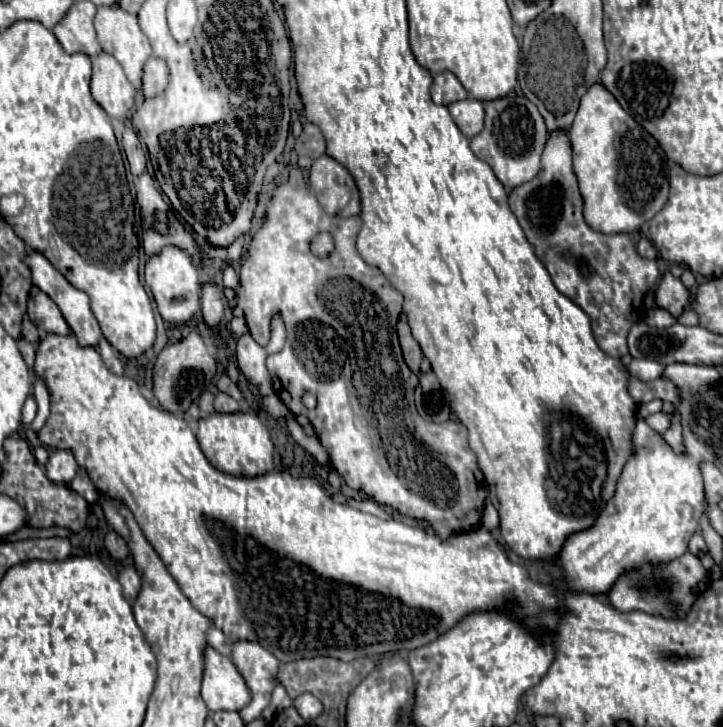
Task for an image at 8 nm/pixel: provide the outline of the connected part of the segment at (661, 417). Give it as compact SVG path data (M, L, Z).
M664 412L650 414L650 416L646 418L646 422L648 422L648 426L650 426L650 428L654 428L656 432L664 434L664 432L668 430L668 426L670 426L670 414L664 414Z

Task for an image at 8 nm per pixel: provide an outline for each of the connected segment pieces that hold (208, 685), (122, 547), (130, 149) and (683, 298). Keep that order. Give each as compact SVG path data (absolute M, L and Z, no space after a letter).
M212 646L204 650L204 678L202 700L216 710L242 710L250 702L250 692L244 678L230 658L218 654Z
M110 530L104 536L104 546L110 552L110 556L116 558L116 560L124 560L128 556L128 546L126 546L124 538L120 538L120 534L116 534L114 530Z
M126 128L124 138L122 138L122 146L124 146L124 152L126 152L132 174L140 176L146 168L146 152L144 152L144 146L140 144L134 128Z
M664 272L660 278L660 284L656 288L656 304L664 310L668 310L672 316L680 316L688 304L688 290L680 282L680 278L672 276L670 272Z

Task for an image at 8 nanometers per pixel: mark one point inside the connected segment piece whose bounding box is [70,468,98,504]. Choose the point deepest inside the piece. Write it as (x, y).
(81, 484)

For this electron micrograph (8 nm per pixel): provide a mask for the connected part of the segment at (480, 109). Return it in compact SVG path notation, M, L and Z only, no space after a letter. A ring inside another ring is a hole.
M466 98L462 102L452 102L448 110L464 136L472 138L484 128L484 106L480 100Z

